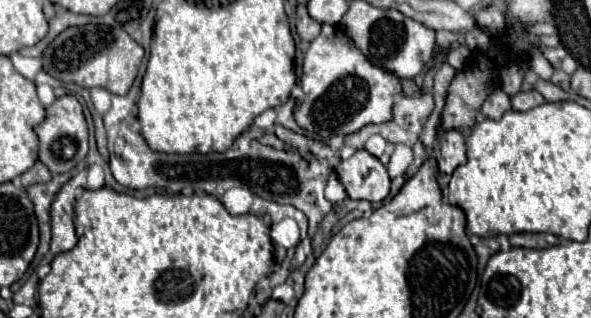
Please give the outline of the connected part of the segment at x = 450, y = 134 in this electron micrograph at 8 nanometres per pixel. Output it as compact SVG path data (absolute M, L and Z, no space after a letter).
M448 130L438 136L440 140L440 156L438 156L438 168L442 174L452 174L460 164L466 162L466 146L464 136L458 130Z

